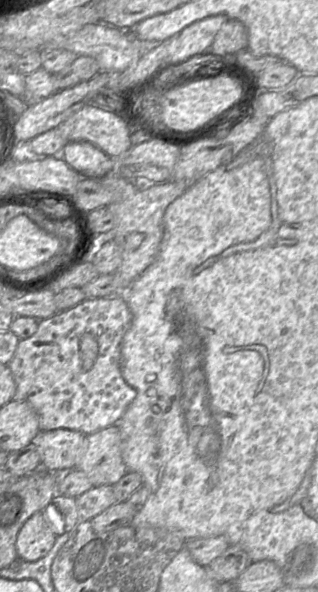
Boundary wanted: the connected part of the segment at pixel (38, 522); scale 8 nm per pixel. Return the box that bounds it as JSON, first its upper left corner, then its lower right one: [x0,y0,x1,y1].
[16,512,56,562]

